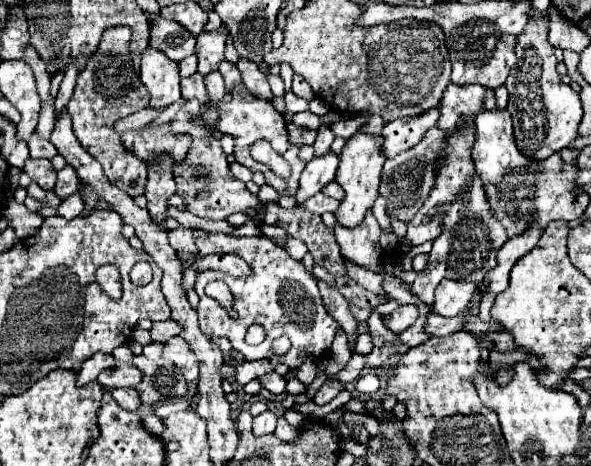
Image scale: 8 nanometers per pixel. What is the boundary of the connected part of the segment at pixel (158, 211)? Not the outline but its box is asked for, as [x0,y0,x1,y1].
[145,155,175,231]

